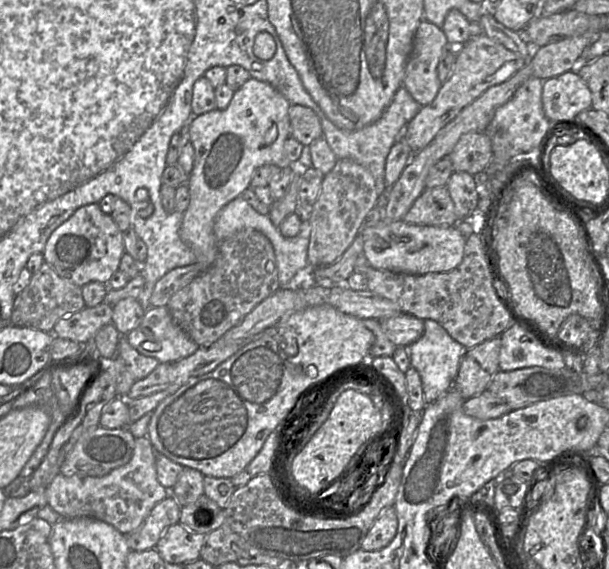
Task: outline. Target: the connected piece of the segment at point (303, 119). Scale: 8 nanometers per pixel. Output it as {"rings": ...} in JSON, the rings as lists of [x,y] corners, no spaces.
{"rings":[[[290,105],[290,136],[302,145],[311,145],[323,137],[323,130],[318,115],[309,107]]]}

